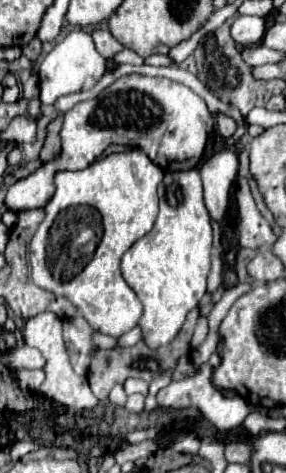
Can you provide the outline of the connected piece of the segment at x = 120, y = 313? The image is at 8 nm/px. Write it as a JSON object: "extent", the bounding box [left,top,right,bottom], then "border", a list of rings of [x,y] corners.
{"extent":[30,147,164,337],"border":[[[138,147],[124,153],[106,155],[80,171],[58,171],[54,177],[56,193],[44,207],[46,219],[40,223],[36,235],[30,241],[32,281],[46,291],[66,297],[100,333],[120,337],[140,321],[142,303],[124,281],[120,273],[120,259],[134,241],[152,229],[158,215],[156,187],[162,179],[164,171],[152,163],[150,157]]]}

